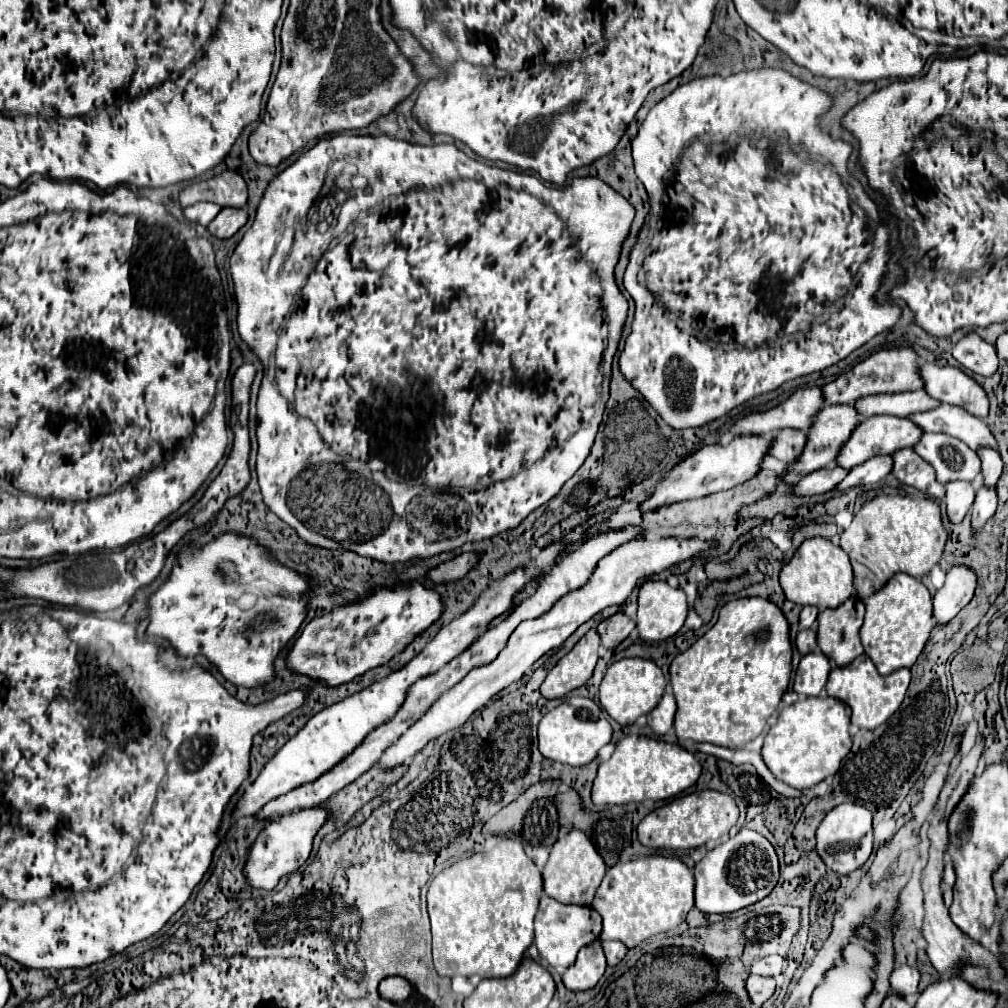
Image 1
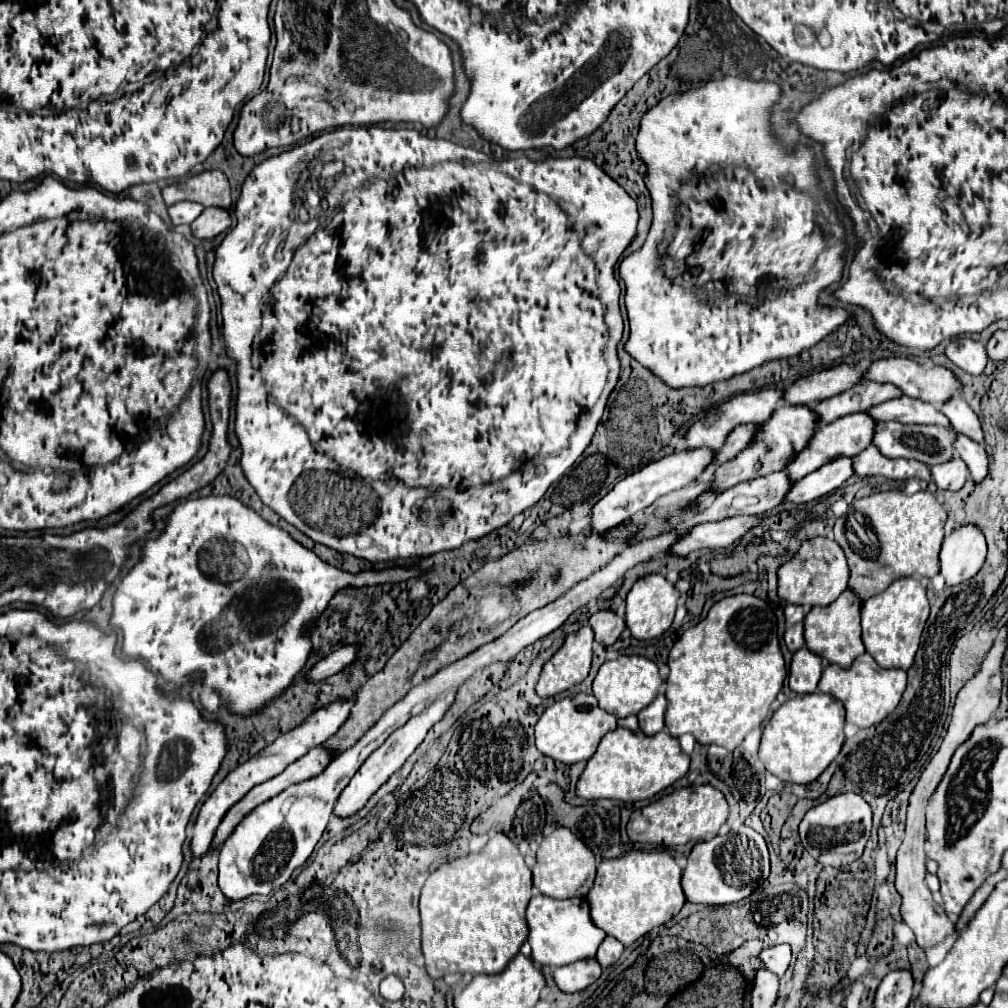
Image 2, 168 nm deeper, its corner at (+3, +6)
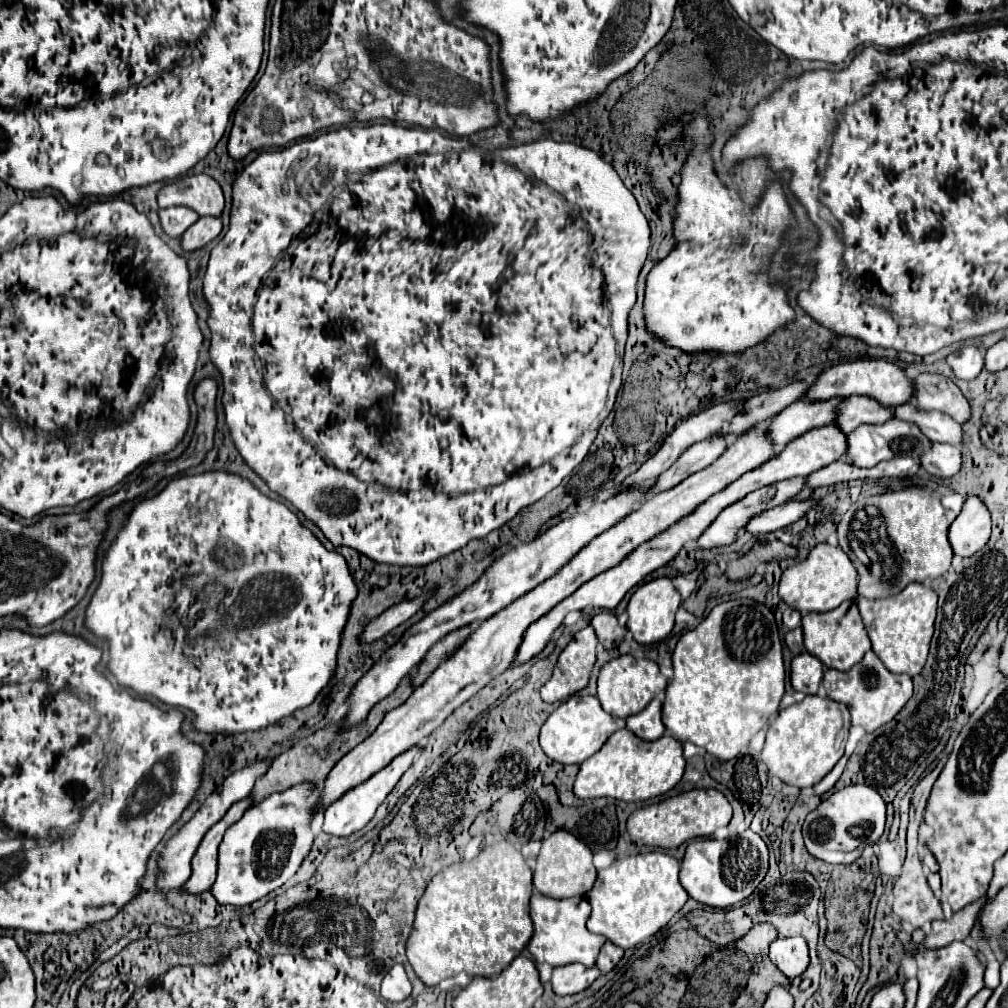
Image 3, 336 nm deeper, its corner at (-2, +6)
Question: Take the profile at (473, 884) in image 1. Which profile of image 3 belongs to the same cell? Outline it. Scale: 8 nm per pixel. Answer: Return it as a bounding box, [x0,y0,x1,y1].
[405,841,533,987]

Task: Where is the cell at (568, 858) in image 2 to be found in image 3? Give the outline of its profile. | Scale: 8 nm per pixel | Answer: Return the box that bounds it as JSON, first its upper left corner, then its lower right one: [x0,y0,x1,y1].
[533,831,597,899]

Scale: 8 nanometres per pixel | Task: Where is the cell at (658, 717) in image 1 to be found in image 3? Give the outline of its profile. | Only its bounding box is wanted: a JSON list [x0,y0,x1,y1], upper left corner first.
[625,699,665,741]

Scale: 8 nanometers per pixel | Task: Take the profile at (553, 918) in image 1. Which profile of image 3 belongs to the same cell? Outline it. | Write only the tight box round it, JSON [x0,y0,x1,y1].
[527,893,607,967]

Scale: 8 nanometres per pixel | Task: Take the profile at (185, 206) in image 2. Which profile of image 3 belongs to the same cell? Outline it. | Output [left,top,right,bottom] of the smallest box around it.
[159,207,199,237]

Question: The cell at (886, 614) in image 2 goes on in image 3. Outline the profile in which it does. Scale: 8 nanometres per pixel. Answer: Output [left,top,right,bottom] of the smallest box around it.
[855,583,937,677]

